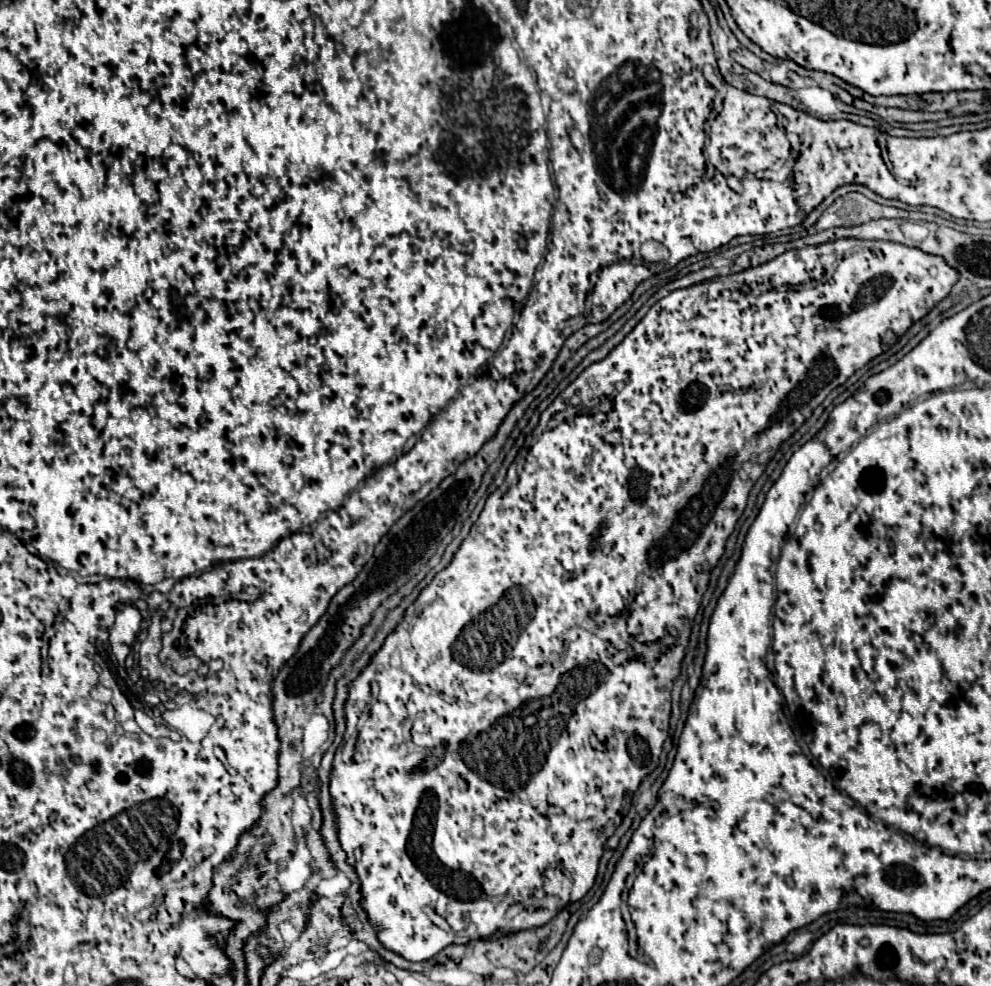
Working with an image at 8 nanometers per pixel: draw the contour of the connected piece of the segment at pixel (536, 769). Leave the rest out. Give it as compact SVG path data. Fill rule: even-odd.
M847 238L847 240L833 240L827 244L817 244L817 246L807 246L801 250L787 250L781 256L777 256L775 260L769 260L767 264L761 264L759 268L747 268L743 272L737 272L735 276L723 276L723 278L715 278L721 286L721 290L717 292L715 298L707 296L707 286L711 280L681 288L681 290L673 290L671 294L667 294L665 298L661 298L659 302L655 302L649 312L645 314L645 318L623 338L623 342L619 342L601 362L591 364L589 368L585 368L557 398L555 402L541 414L541 420L537 424L537 428L531 432L531 436L527 436L527 456L525 456L525 466L519 472L517 480L505 480L485 502L483 512L479 514L477 522L471 526L469 536L461 542L461 546L457 548L457 552L453 554L453 560L449 562L447 568L443 568L441 572L437 572L433 576L433 580L421 590L421 594L417 596L417 600L405 610L403 620L395 626L395 630L385 638L383 646L379 648L379 652L375 652L369 660L369 664L359 672L359 676L349 684L349 696L345 702L345 718L347 718L347 730L343 736L343 744L337 748L335 752L335 768L331 770L329 776L329 792L331 792L331 806L333 806L333 814L335 814L335 822L337 822L337 836L341 842L341 848L347 854L347 862L349 866L355 868L359 880L361 880L361 908L367 914L371 926L377 932L377 940L391 952L403 956L409 962L425 962L429 958L433 958L435 954L439 954L443 948L451 946L451 944L469 944L471 940L487 940L495 934L511 934L511 932L519 932L519 930L531 930L531 928L539 928L547 922L551 922L551 918L561 912L563 908L567 908L567 904L581 900L591 886L595 884L595 876L597 876L597 868L599 868L599 860L603 856L603 846L605 842L615 834L617 826L621 824L621 808L623 808L623 798L627 794L633 794L639 784L643 782L643 778L647 774L651 774L657 766L659 766L659 756L663 750L663 742L669 736L669 718L671 718L671 690L675 684L675 678L679 676L679 654L681 660L685 656L687 644L689 644L689 626L693 626L693 620L699 612L703 594L709 586L709 576L711 570L719 564L721 556L725 554L725 546L729 536L735 530L735 524L739 520L739 516L743 514L745 506L747 506L747 498L749 498L749 490L753 488L757 476L753 474L755 470L755 462L757 456L761 456L763 452L769 452L769 456L773 456L779 446L791 438L801 426L803 422L813 414L813 410L827 398L827 394L845 384L847 378L851 378L861 366L865 366L867 362L871 362L873 358L877 358L879 354L887 352L911 326L913 322L921 320L923 316L927 316L943 298L949 296L951 288L957 284L959 280L959 270L949 266L941 256L931 256L919 248L913 246L905 246L899 242L889 242L889 240L855 240L855 238ZM621 384L621 390L617 394L613 394L615 386ZM603 404L611 404L609 410L603 408ZM641 576L641 592L633 598L631 602L631 614L627 618L627 632L629 636L633 636L637 642L645 644L645 646L653 646L659 644L663 638L675 638L675 644L669 646L663 656L655 662L637 662L637 660L625 660L621 666L615 664L615 646L611 642L605 642L601 638L595 636L595 632L591 632L591 628L587 626L591 620L595 622L611 622L615 620L615 616L619 614L619 610L627 604L627 596L629 592L635 588L635 578ZM477 818L481 820L485 832L479 834L477 832Z

